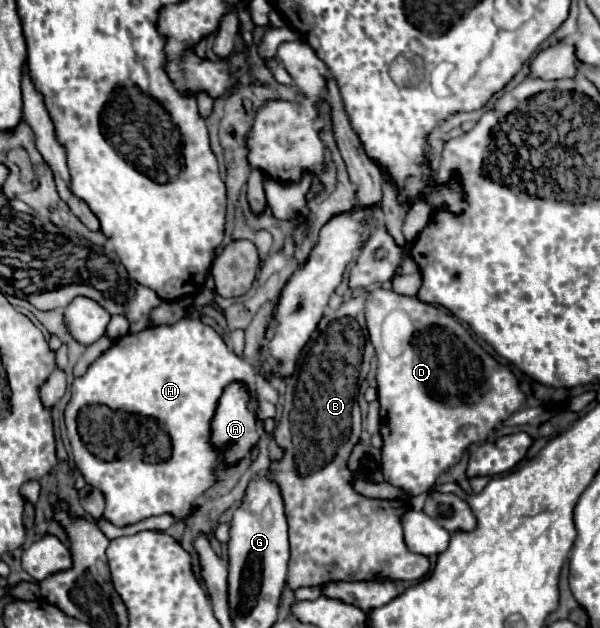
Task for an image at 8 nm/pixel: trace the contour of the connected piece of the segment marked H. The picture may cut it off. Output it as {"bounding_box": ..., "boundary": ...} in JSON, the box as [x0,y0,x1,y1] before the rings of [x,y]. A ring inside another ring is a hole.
{"bounding_box":[65,319,257,527],"boundary":[[[181,319],[173,325],[157,325],[143,329],[139,333],[127,333],[113,341],[113,345],[87,369],[83,377],[77,377],[71,385],[71,399],[65,409],[67,437],[73,449],[75,467],[81,471],[85,481],[99,489],[107,501],[103,517],[117,527],[127,527],[153,515],[169,513],[177,521],[185,521],[195,511],[195,499],[217,483],[215,467],[221,461],[221,449],[211,443],[211,419],[217,411],[217,403],[223,389],[231,383],[245,383],[253,401],[257,401],[255,391],[255,369],[227,349],[221,335],[205,325],[201,319]],[[99,371],[105,371],[105,405],[117,413],[131,413],[139,419],[153,419],[163,425],[171,439],[171,457],[159,463],[145,463],[144,450],[140,445],[125,445],[115,461],[97,459],[81,441],[77,433],[77,413],[85,405],[99,405]]]}

